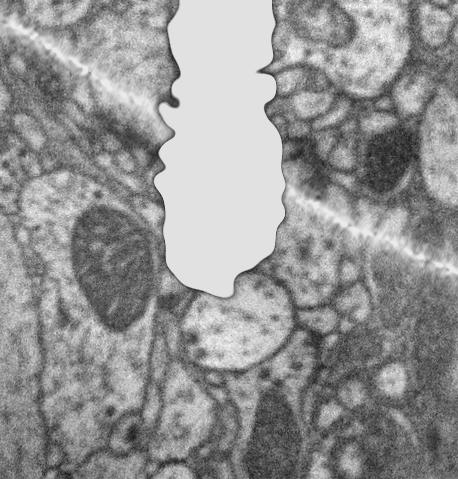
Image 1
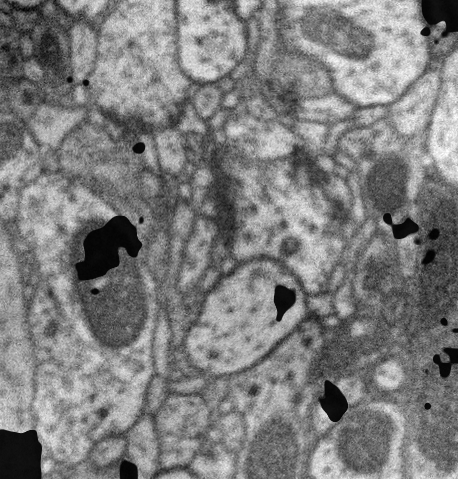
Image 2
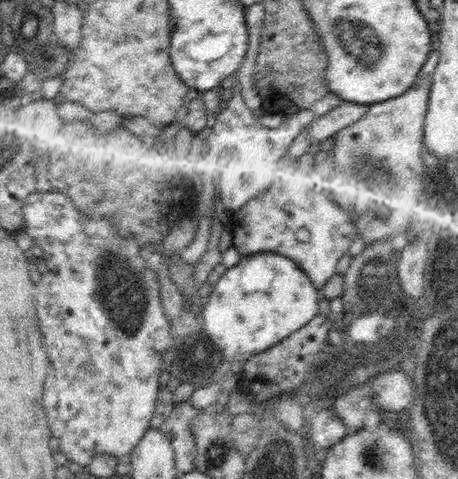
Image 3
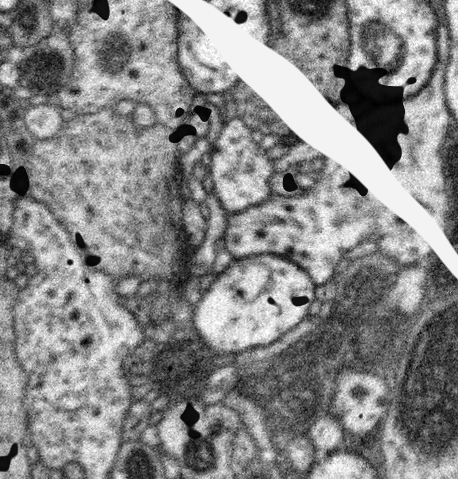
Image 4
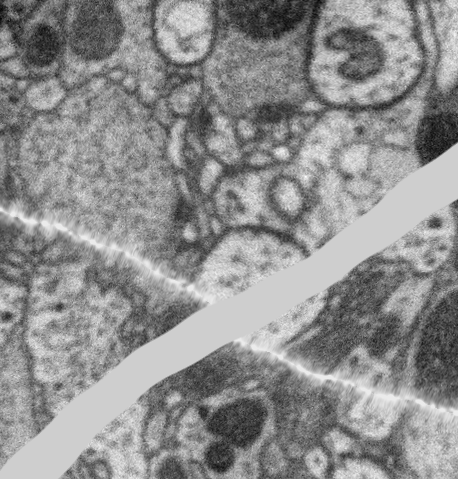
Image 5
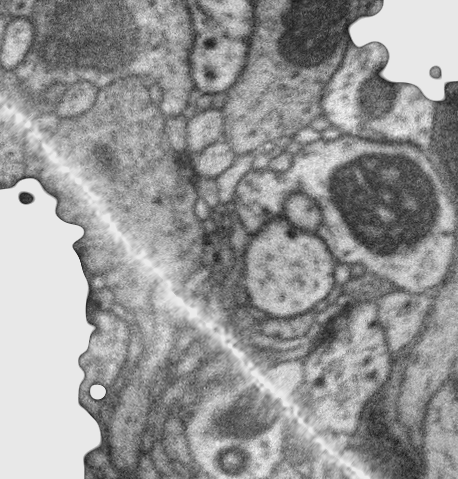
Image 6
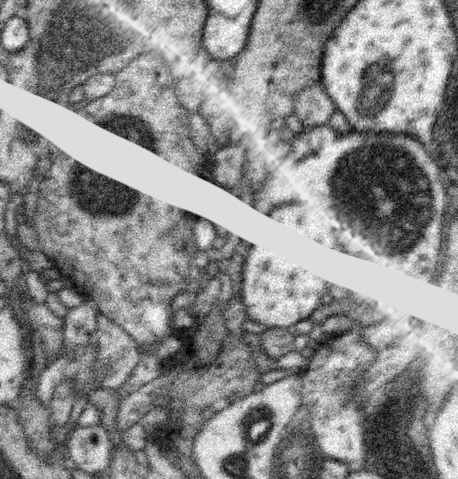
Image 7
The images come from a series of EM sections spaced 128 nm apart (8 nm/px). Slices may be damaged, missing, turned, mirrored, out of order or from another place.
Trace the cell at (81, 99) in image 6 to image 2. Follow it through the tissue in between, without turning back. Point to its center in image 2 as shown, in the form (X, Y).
(50, 125)

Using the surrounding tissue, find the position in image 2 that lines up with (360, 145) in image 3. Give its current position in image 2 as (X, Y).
(370, 149)

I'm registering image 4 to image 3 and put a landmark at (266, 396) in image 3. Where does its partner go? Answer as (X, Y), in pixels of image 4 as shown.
(250, 405)

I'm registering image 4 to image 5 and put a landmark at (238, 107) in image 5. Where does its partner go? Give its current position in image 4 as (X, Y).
(255, 137)

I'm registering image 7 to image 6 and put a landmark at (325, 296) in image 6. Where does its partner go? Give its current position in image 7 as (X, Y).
(311, 318)

